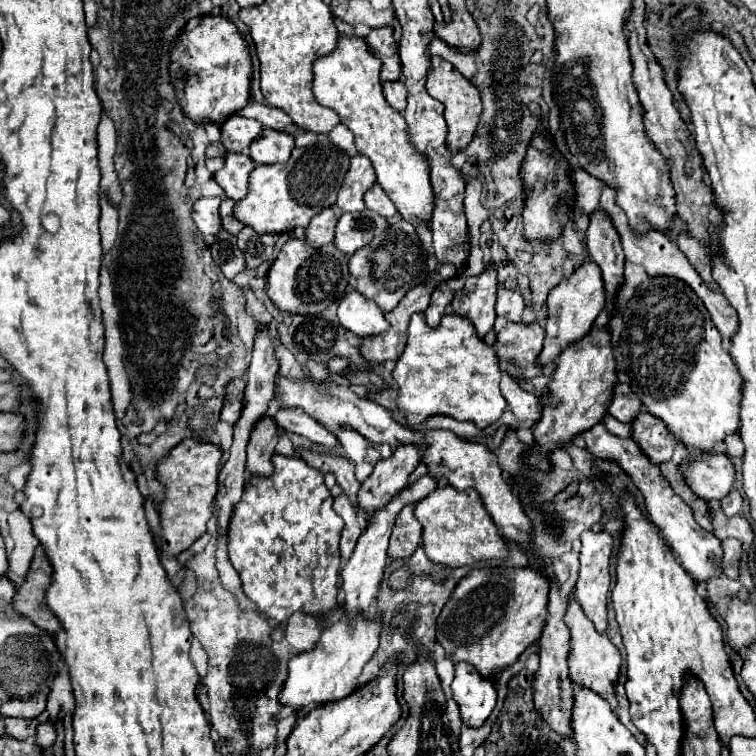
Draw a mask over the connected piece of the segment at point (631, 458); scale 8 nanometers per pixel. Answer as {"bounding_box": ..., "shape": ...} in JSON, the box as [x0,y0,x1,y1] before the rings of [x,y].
{"bounding_box":[578,423,722,581],"shape":[[[598,423],[596,427],[584,431],[584,435],[578,435],[578,441],[584,445],[584,449],[588,449],[588,453],[592,453],[598,459],[604,461],[612,461],[618,463],[622,467],[622,471],[632,479],[632,483],[638,487],[638,491],[644,495],[644,505],[648,511],[650,521],[660,527],[662,537],[666,539],[666,543],[672,547],[674,555],[678,557],[678,561],[682,563],[682,567],[692,573],[696,579],[700,581],[708,581],[712,575],[716,575],[720,571],[720,567],[712,565],[708,555],[716,553],[718,561],[722,561],[722,547],[720,547],[720,539],[714,537],[712,533],[704,531],[696,521],[694,521],[694,513],[692,509],[672,491],[670,483],[662,477],[660,467],[650,463],[650,459],[640,451],[640,447],[632,441],[632,439],[622,439],[616,437],[612,433],[608,433],[608,429],[604,427],[604,423]]]}

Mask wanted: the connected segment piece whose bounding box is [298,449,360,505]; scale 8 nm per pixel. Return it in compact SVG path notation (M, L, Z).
M298 449L298 455L312 467L316 467L322 473L332 473L336 477L336 483L342 487L342 491L350 497L352 505L356 505L356 495L360 489L360 483L354 475L354 465L338 455L320 455L310 449Z

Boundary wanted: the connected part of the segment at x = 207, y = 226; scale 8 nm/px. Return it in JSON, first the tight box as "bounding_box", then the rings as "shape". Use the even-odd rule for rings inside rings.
{"bounding_box":[192,197,220,235],"shape":[[[202,197],[200,201],[194,203],[192,219],[202,235],[216,235],[220,231],[220,197]]]}

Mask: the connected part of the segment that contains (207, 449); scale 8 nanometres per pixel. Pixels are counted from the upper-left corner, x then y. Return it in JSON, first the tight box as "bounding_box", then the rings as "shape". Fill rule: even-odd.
{"bounding_box":[156,439,222,557],"shape":[[[184,439],[156,463],[156,479],[164,485],[164,501],[160,503],[160,553],[176,557],[186,551],[200,535],[206,533],[206,523],[212,517],[210,505],[218,493],[218,465],[222,449],[212,443]]]}

